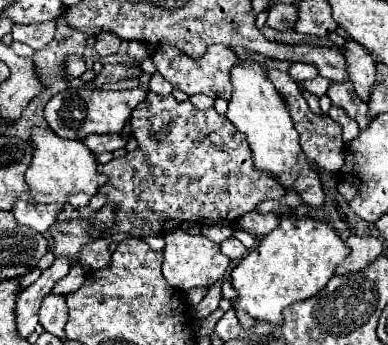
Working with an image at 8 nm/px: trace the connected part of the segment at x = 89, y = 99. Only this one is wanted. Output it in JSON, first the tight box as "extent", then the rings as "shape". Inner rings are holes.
{"extent":[45,87,147,141],"shape":[[[67,87],[65,91],[51,97],[45,105],[45,121],[49,129],[63,139],[79,139],[83,141],[87,135],[103,135],[103,133],[121,133],[131,111],[147,97],[147,89],[131,89],[131,91],[107,91],[107,89],[89,89],[89,87]]]}

